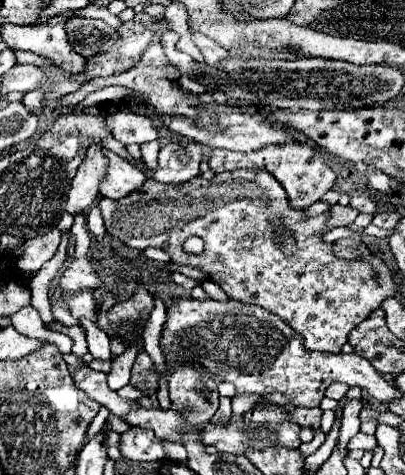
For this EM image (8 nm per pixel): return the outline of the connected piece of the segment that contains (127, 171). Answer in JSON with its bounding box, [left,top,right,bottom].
[99,151,147,199]

